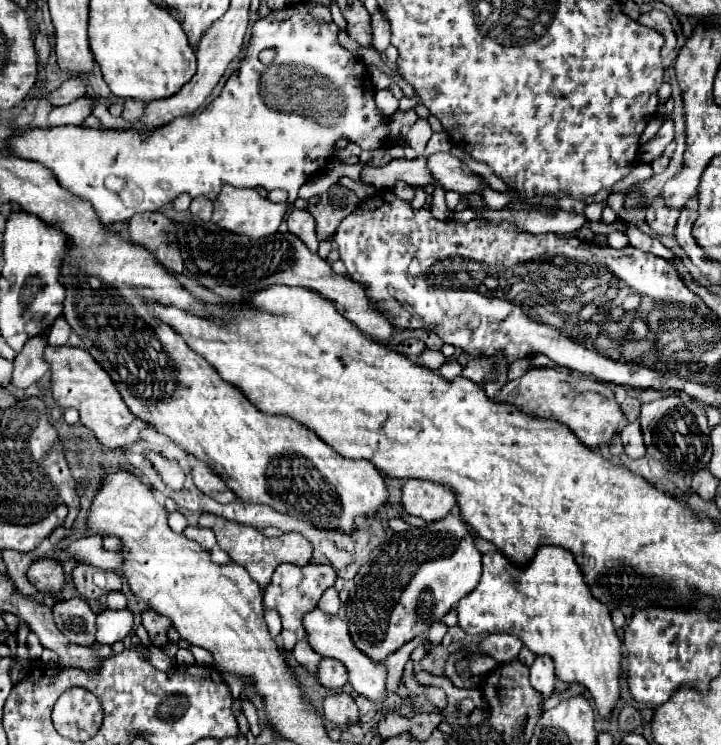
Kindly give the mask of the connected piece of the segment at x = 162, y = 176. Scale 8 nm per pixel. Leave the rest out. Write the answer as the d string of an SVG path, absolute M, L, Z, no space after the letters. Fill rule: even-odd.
M312 1L292 3L286 9L272 11L268 17L254 23L240 69L234 71L234 75L226 81L220 97L196 117L178 117L172 123L150 131L106 127L90 129L82 125L66 125L56 129L34 127L14 133L6 139L6 145L12 155L46 165L68 193L88 201L94 207L104 227L118 221L128 221L136 213L158 211L172 203L180 193L214 199L224 183L234 187L264 187L268 191L284 189L294 203L298 189L306 183L306 179L324 169L332 157L334 141L348 139L362 149L372 151L382 147L388 139L384 115L374 103L374 85L368 77L368 69L338 43L336 35L338 27L332 21L328 7ZM268 47L276 49L276 59L264 65L258 55ZM262 77L268 77L268 103L262 95L266 85ZM120 195L128 195L128 203Z

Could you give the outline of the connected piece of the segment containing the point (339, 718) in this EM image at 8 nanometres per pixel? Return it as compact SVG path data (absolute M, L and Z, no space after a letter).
M340 693L326 697L324 701L324 719L332 725L344 727L358 721L358 705L350 693Z

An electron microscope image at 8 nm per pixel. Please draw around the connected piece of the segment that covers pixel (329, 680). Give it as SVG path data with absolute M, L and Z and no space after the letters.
M322 659L318 669L318 681L324 687L344 687L348 683L348 669L344 669L344 663L336 659Z

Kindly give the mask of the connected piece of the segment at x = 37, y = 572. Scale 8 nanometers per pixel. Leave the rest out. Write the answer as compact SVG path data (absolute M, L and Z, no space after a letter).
M38 559L28 569L28 581L46 597L60 595L66 585L64 567L56 559Z

